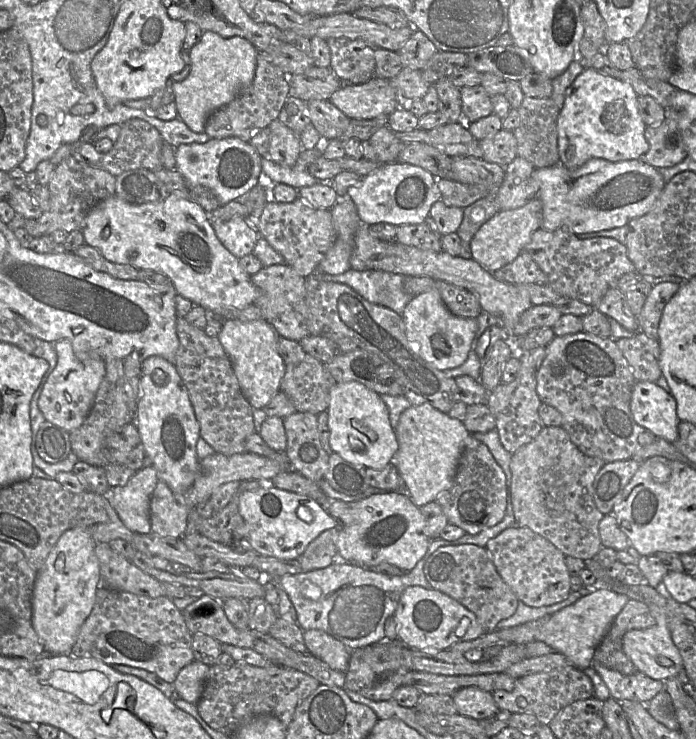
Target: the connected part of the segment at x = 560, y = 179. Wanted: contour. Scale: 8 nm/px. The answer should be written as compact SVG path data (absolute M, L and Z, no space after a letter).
M592 158L575 170L568 170L558 163L552 167L537 168L536 180L536 198L542 204L541 229L569 229L574 234L611 230L628 225L631 220L645 215L652 209L666 185L659 170L643 159L610 162L602 158Z

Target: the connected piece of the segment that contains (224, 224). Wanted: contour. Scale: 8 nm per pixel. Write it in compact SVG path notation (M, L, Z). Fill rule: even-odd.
M234 217L228 221L211 220L212 228L221 244L236 258L253 253L260 237L245 218Z

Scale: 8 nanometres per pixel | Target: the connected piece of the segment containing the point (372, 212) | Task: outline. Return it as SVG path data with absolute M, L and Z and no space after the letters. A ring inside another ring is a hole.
M407 163L383 164L361 181L348 188L347 194L356 206L364 225L389 223L394 226L420 224L429 216L431 206L441 200L436 178L421 167Z

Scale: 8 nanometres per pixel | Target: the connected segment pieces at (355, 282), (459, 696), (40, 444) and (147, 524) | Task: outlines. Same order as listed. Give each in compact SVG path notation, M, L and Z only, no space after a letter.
M350 269L339 275L321 273L312 276L319 281L345 284L369 302L388 307L401 316L406 305L415 297L404 291L404 278L408 275Z
M466 687L452 694L457 714L476 720L484 720L500 712L492 693L476 687Z
M46 420L37 432L36 449L46 462L57 463L66 459L72 453L69 432Z
M154 466L135 471L126 485L111 487L103 496L109 499L125 526L134 533L151 533L150 502L158 482Z

